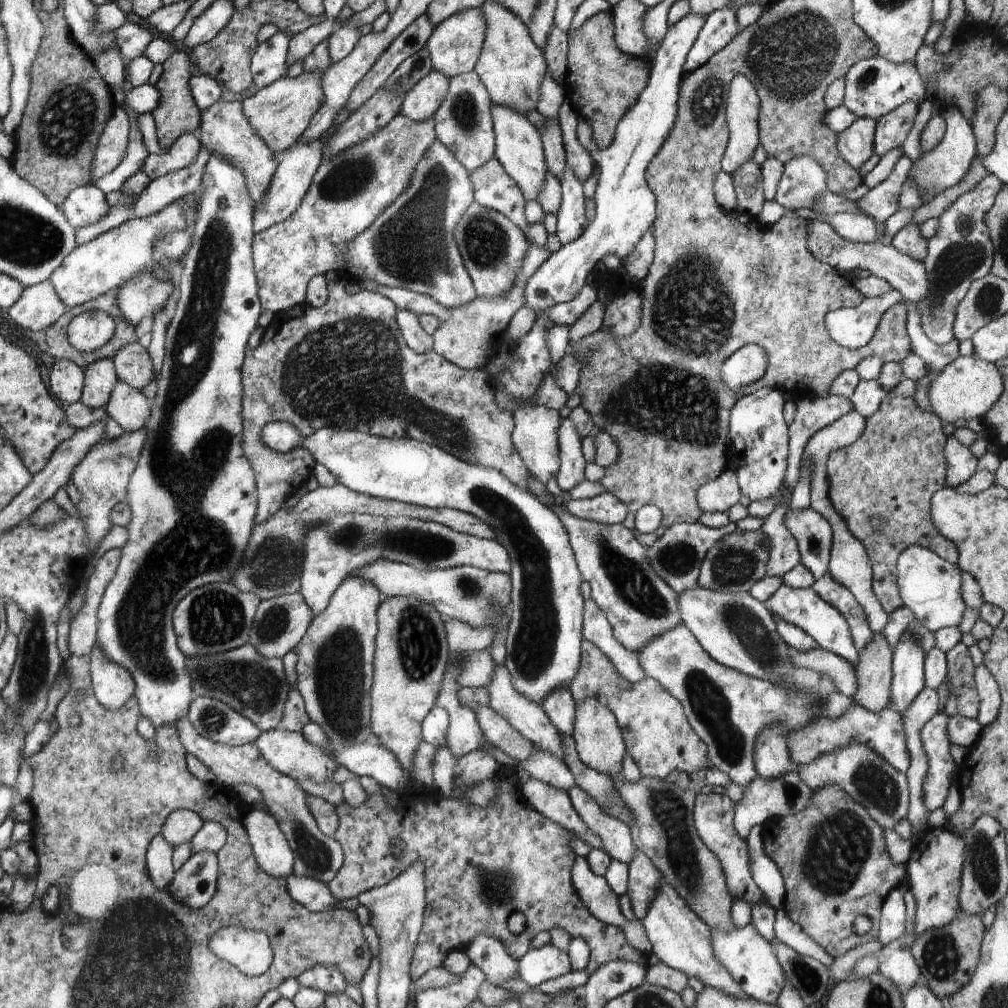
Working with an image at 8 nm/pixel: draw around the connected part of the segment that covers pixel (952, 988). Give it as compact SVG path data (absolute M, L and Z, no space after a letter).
M962 909L954 922L942 928L930 928L922 936L915 938L912 945L912 956L918 964L921 975L924 977L930 990L943 1000L962 990L972 980L972 974L980 962L980 949L985 931L982 919L978 916L968 916Z

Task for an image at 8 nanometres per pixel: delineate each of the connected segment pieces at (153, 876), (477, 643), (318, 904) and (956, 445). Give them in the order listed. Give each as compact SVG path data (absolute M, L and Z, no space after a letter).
M154 836L146 853L146 868L152 884L158 890L164 890L174 878L175 868L172 864L173 846L164 836Z
M442 615L446 642L451 653L461 651L483 651L494 642L496 632L492 628L472 628L460 620Z
M292 873L286 880L286 888L300 904L312 912L330 910L337 907L337 898L332 896L328 883Z
M954 435L946 439L944 446L946 458L946 484L955 489L959 484L970 480L977 471L977 458L972 456L968 447L962 445Z

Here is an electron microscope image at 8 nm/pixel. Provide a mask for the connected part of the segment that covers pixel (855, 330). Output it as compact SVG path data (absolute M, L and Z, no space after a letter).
M894 289L878 298L865 298L858 307L829 312L825 316L826 330L840 346L856 350L870 342L886 310L904 300Z

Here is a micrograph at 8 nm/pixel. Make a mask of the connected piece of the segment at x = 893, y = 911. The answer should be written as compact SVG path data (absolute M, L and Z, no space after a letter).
M903 887L894 888L884 899L879 924L880 948L884 948L890 942L894 942L896 938L900 938L904 934L904 930L906 930L908 918L906 918L906 906L903 894Z

